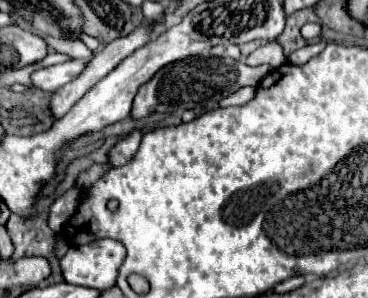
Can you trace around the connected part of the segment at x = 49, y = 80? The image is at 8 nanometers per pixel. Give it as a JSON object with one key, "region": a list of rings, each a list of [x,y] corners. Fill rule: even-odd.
{"region":[[[74,60],[74,62],[48,66],[48,68],[38,68],[30,76],[32,86],[38,90],[44,90],[44,92],[54,92],[54,90],[62,88],[64,84],[68,84],[70,80],[74,80],[84,70],[84,64],[86,64],[86,60]]]}

